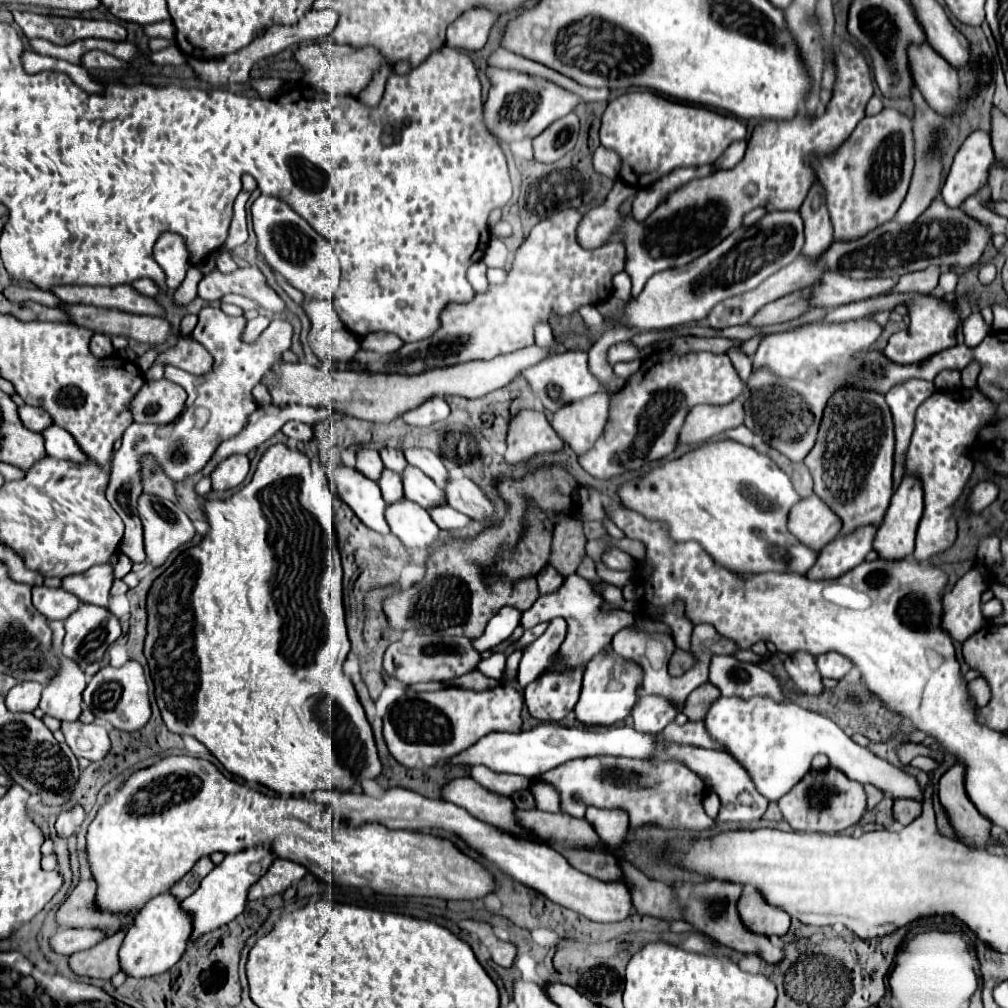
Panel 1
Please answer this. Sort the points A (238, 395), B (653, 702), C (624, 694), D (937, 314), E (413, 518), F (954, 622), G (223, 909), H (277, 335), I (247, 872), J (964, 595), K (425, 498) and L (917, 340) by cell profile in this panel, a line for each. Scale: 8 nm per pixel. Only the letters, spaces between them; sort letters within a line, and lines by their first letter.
A H
B
C
D L
E
F J
G I
K

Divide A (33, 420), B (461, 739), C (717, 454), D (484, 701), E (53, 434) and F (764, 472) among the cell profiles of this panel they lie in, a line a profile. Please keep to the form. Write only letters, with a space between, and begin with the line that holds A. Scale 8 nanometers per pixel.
A
B D
C F
E

